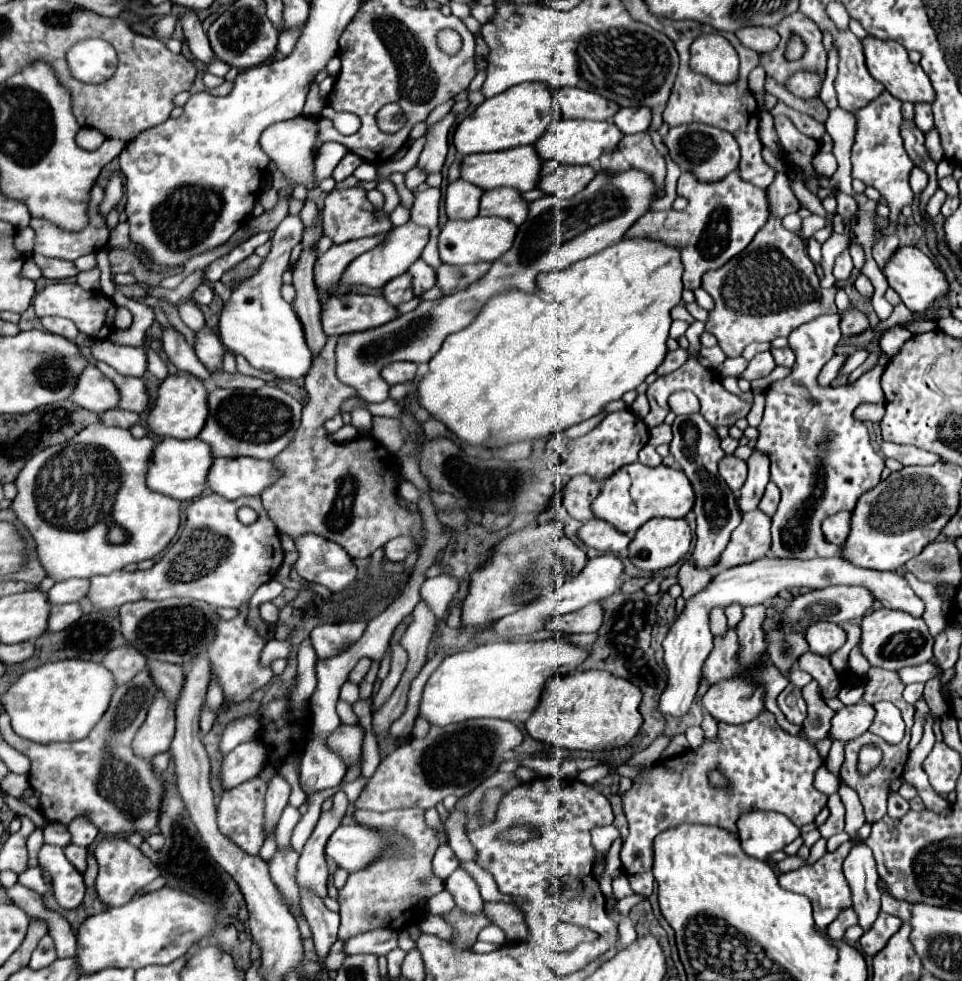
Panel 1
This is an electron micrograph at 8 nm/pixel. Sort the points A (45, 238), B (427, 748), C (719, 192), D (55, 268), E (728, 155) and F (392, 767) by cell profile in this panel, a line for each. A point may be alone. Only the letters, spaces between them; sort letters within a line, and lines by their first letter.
A
B F
C
D
E

